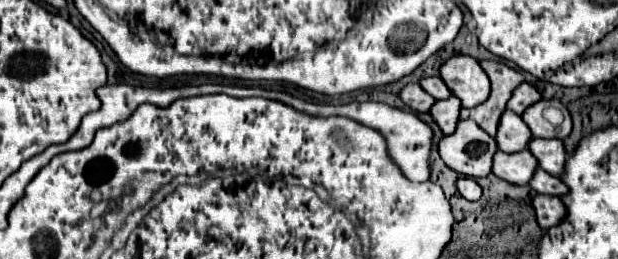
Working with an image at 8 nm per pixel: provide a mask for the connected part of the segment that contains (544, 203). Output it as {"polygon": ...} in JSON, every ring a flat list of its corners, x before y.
{"polygon":[[537,195,533,199,533,207,535,207,541,229,545,229,545,231,551,229,553,225,559,225,567,213,563,201,559,197,551,197,551,195]]}

